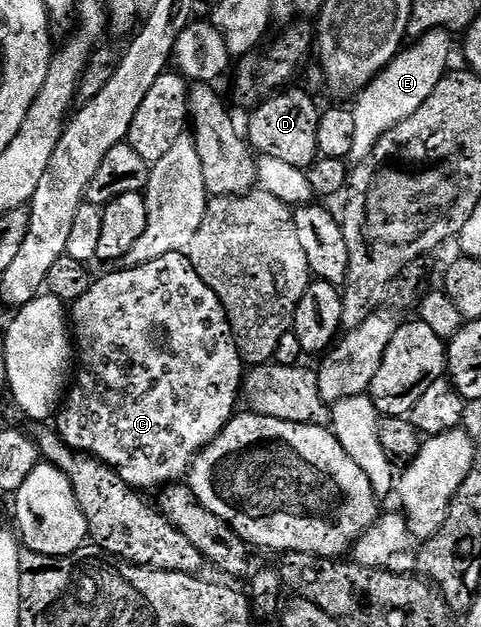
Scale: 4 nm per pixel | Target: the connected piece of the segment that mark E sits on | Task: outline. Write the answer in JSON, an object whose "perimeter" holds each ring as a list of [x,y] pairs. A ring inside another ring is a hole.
{"perimeter":[[[446,29],[429,31],[417,36],[405,49],[398,52],[391,63],[374,76],[369,83],[361,88],[362,96],[358,104],[353,104],[352,110],[356,117],[356,142],[352,144],[350,159],[355,164],[362,163],[372,153],[376,141],[388,133],[400,121],[412,117],[428,97],[432,97],[432,89],[440,85],[440,81],[448,73],[450,63],[450,50],[454,43],[451,32]],[[410,47],[410,48],[409,48]],[[447,66],[447,67],[446,67]]]}

